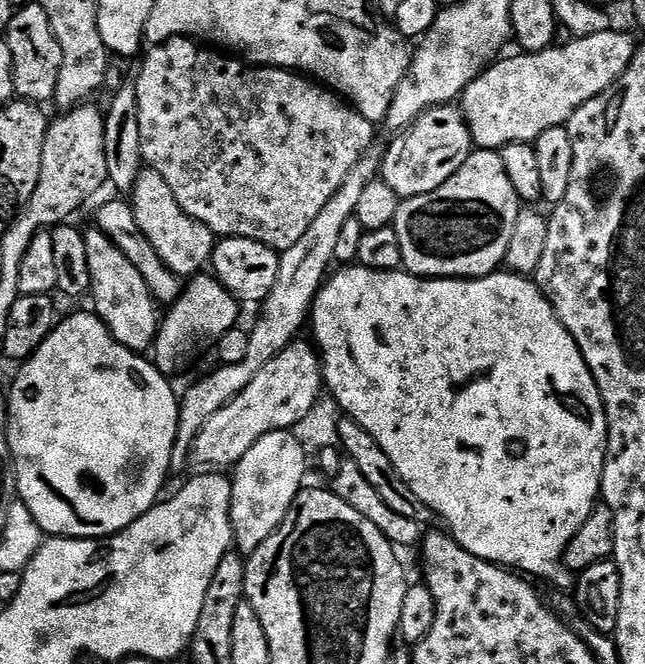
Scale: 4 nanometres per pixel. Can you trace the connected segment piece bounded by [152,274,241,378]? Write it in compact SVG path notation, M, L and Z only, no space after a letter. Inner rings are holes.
M198 274L194 276L184 287L179 298L167 309L167 316L161 319L160 329L156 333L156 340L152 347L152 361L156 368L164 376L176 377L177 372L182 371L192 363L202 352L215 347L222 334L237 327L239 323L240 302L230 295L229 291L221 286L218 279L210 274Z

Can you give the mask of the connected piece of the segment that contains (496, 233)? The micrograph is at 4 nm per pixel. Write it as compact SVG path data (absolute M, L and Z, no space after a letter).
M474 150L462 166L438 190L418 194L400 201L394 225L402 246L402 268L411 276L425 278L475 278L489 276L503 265L510 238L514 235L514 221L522 207L520 195L514 190L506 174L499 151Z

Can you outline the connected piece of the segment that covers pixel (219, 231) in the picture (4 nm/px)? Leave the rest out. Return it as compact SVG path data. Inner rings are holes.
M175 36L164 44L149 47L143 53L144 65L140 68L140 74L135 75L134 78L137 86L141 158L147 167L158 170L158 174L162 174L162 179L166 182L166 186L170 186L170 191L178 201L178 206L182 206L184 213L202 222L202 226L209 228L217 238L226 236L250 238L254 242L264 244L267 248L275 248L279 253L285 252L290 250L290 246L294 246L294 242L298 242L298 238L302 238L302 234L306 234L307 228L314 223L314 218L318 218L322 206L326 206L326 202L334 198L334 190L342 186L346 174L350 174L350 170L354 170L360 158L373 147L374 125L366 118L362 118L362 114L357 112L351 103L341 99L337 93L295 71L287 68L253 66L243 59L233 58L231 55L223 56L223 54L228 55L187 36Z

